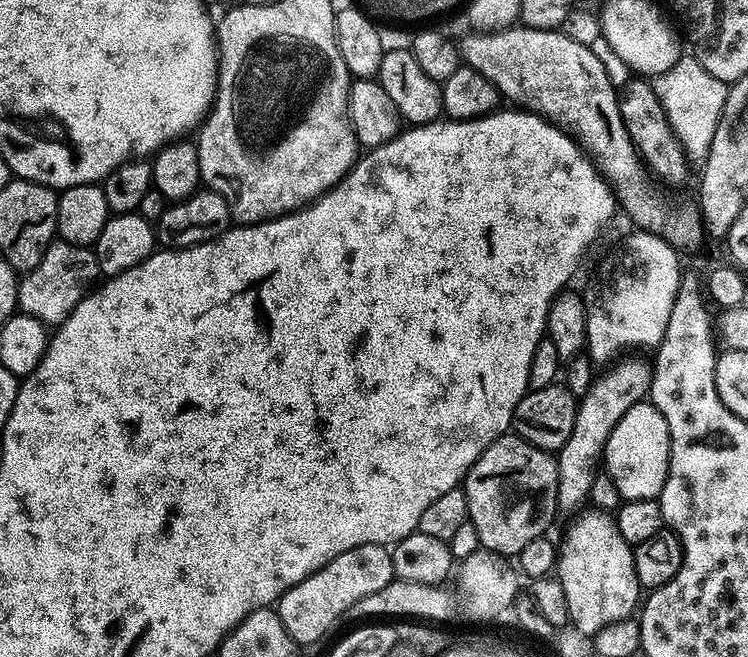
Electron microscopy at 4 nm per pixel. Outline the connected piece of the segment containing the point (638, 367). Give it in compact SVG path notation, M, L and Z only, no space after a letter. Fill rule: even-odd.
M616 364L609 372L595 377L588 389L579 397L574 418L574 430L570 438L561 446L558 453L560 481L556 491L559 507L579 509L588 491L592 488L592 479L596 476L596 464L601 463L604 447L622 414L630 406L641 403L649 395L652 387L652 368L644 364Z

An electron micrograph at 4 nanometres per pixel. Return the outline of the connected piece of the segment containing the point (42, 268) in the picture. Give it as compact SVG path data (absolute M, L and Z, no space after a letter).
M57 239L48 245L48 249L42 254L42 262L38 262L33 272L27 273L19 281L19 311L23 315L41 320L45 326L59 326L76 309L80 299L88 295L90 289L97 283L96 276L100 275L96 253L91 247L68 244L64 240Z

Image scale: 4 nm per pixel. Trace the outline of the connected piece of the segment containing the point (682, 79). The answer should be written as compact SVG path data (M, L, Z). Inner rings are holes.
M680 58L654 80L656 97L668 119L672 133L680 140L684 155L689 161L704 162L707 158L711 139L719 126L724 111L726 95L725 81L714 78L695 58Z

